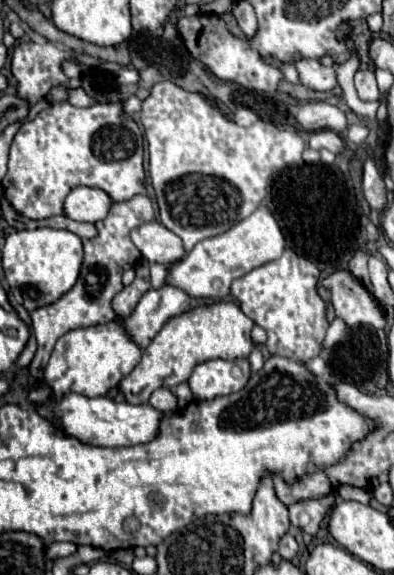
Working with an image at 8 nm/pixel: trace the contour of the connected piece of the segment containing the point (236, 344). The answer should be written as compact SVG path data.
M225 300L175 316L155 334L151 344L143 350L141 362L119 382L119 390L129 404L147 404L153 390L163 386L175 388L177 384L187 382L191 370L205 360L247 358L249 352L255 348L249 336L253 326L253 320L247 318L237 304Z

